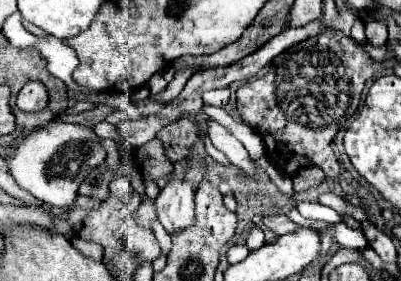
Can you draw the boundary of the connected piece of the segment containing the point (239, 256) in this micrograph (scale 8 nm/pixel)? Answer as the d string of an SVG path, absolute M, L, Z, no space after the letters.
M232 245L230 249L228 249L228 253L226 253L226 261L230 263L230 265L234 265L234 263L238 263L238 261L242 261L246 255L248 255L248 247L246 245Z

